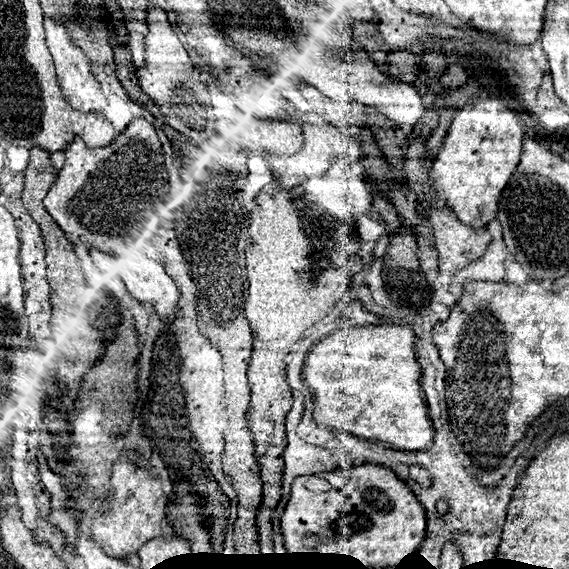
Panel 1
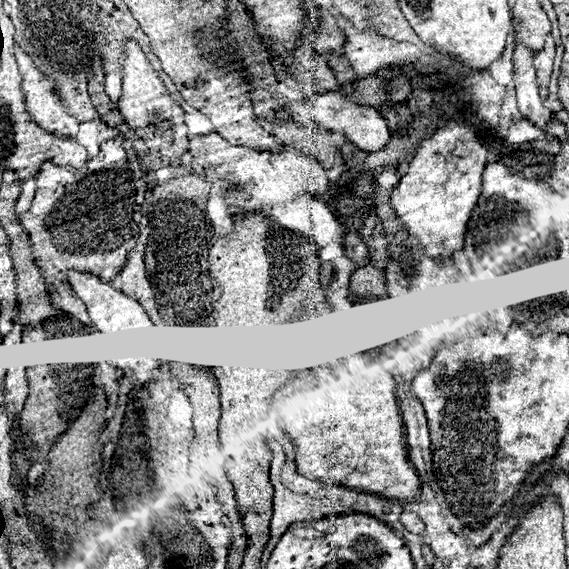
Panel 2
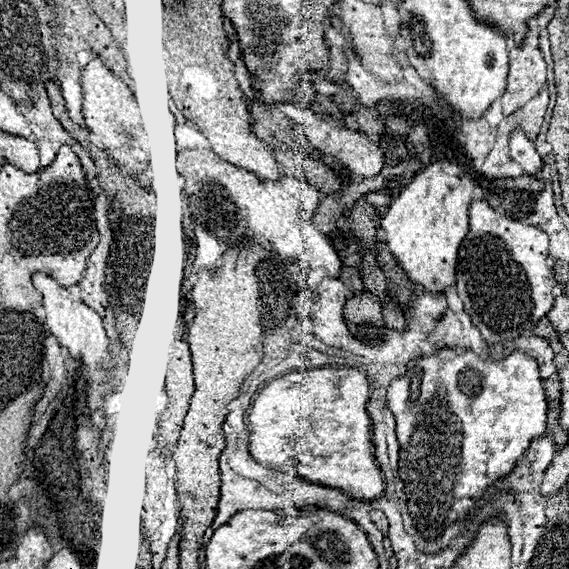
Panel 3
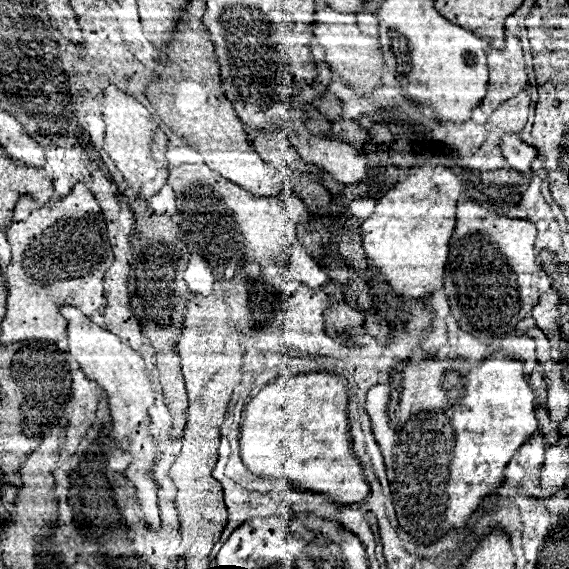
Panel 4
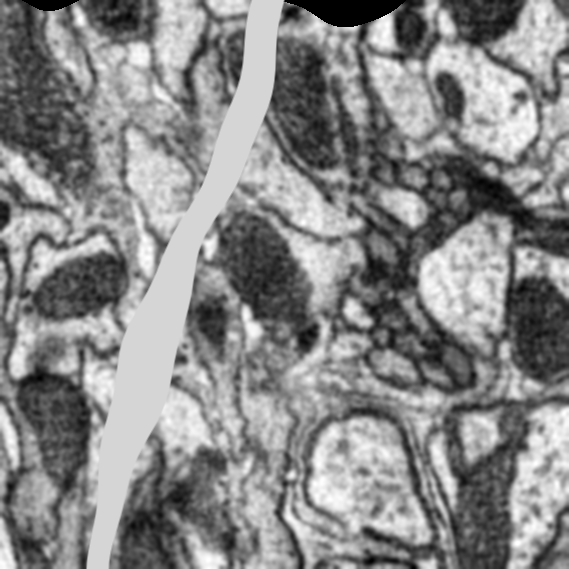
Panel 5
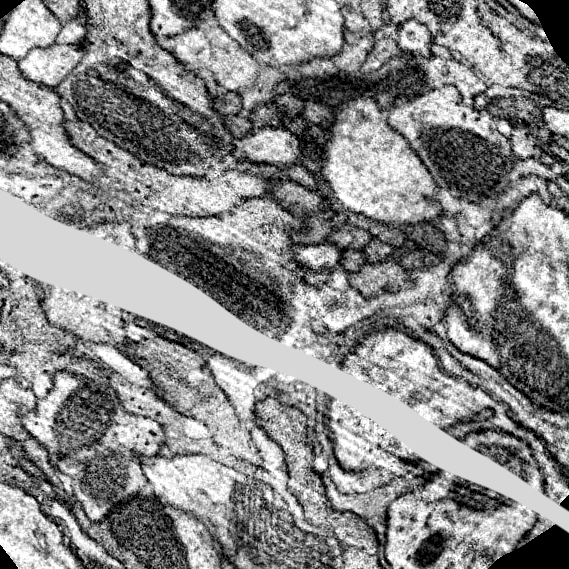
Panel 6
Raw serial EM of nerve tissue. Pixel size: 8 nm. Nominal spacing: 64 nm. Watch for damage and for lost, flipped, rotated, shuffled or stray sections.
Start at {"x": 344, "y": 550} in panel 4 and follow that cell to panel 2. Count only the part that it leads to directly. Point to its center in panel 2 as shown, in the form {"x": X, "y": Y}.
{"x": 358, "y": 568}

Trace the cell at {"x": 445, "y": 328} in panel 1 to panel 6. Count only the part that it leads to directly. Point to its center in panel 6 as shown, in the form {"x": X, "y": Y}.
{"x": 526, "y": 297}

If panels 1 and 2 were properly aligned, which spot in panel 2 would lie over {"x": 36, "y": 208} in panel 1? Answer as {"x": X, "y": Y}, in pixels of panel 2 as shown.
{"x": 8, "y": 224}

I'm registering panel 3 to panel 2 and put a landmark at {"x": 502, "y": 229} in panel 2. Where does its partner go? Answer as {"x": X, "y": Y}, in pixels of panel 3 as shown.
{"x": 486, "y": 256}

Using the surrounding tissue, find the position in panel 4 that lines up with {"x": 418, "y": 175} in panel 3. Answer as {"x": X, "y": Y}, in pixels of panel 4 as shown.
{"x": 401, "y": 173}

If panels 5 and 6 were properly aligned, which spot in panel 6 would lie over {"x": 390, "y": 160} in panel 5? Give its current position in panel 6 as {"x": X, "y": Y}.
{"x": 229, "y": 114}

